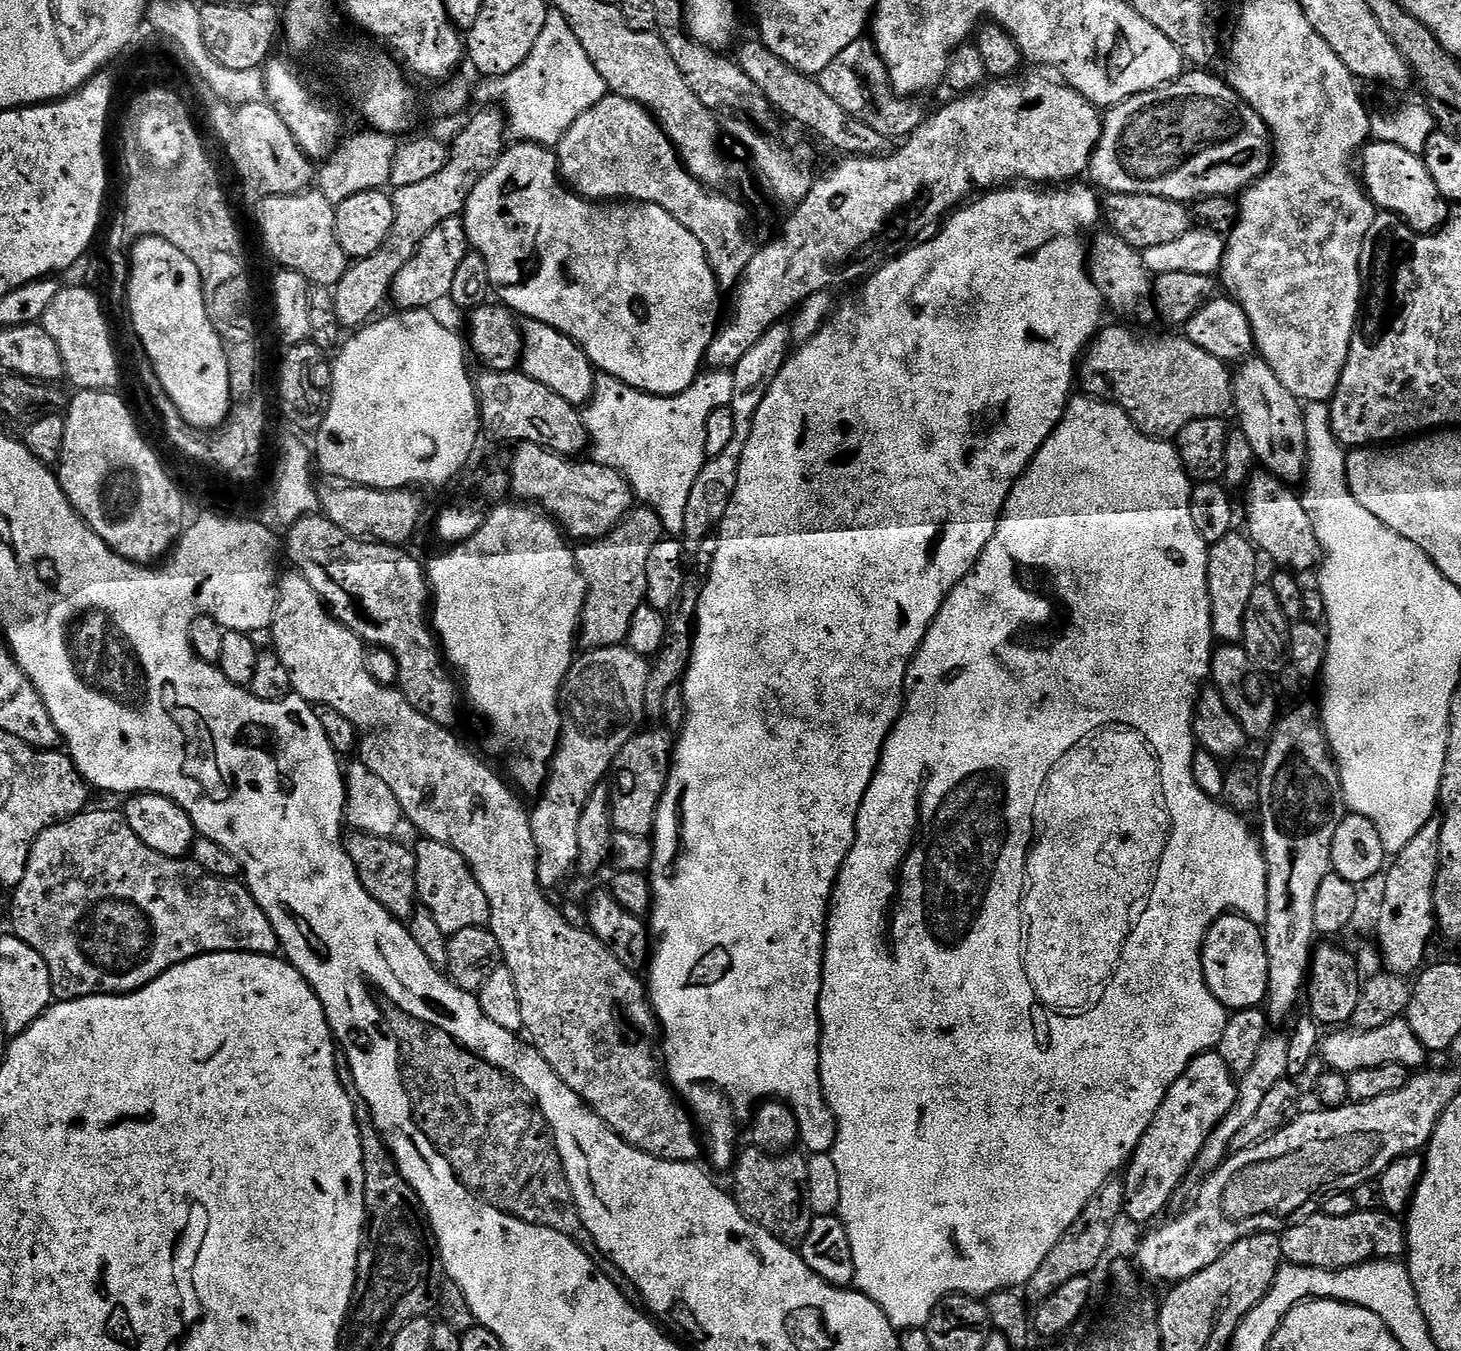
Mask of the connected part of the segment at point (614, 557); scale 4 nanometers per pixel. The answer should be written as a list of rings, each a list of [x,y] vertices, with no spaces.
[[[636,506],[608,535],[581,543],[575,549],[576,563],[588,581],[578,633],[579,643],[585,649],[614,648],[627,641],[634,610],[646,602],[646,562],[650,550],[664,535],[664,526],[655,510]]]

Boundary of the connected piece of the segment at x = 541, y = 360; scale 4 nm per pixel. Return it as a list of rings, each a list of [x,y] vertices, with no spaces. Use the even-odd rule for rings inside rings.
[[[525,319],[519,325],[519,330],[524,338],[523,372],[571,404],[587,405],[592,399],[598,375],[597,369],[588,361],[587,354],[566,334],[554,330],[554,326],[546,326],[546,322]]]

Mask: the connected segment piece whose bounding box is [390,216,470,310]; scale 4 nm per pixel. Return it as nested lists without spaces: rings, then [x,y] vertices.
[[[460,216],[446,218],[426,238],[421,242],[419,250],[398,270],[398,278],[394,278],[392,283],[391,299],[396,299],[396,308],[400,310],[411,310],[414,308],[431,309],[432,304],[439,300],[447,301],[452,295],[454,286],[454,273],[458,271],[458,265],[462,258],[470,251],[468,235],[464,229],[464,222]]]

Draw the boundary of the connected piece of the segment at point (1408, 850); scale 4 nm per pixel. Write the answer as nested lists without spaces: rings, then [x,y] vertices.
[[[1440,818],[1426,822],[1426,826],[1415,834],[1401,852],[1391,857],[1384,872],[1386,898],[1383,899],[1382,914],[1379,915],[1374,940],[1380,943],[1380,952],[1384,955],[1383,967],[1405,978],[1415,977],[1425,967],[1432,935],[1437,935],[1438,932],[1436,879],[1440,869],[1443,825],[1444,821]]]

